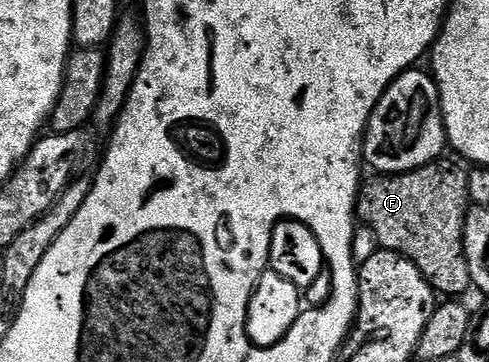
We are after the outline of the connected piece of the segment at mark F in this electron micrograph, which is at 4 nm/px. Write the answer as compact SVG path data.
M461 163L426 164L411 172L378 174L358 189L356 216L376 234L379 249L411 260L424 274L435 293L462 298L472 281L464 250L466 214L472 205L468 194L468 172Z

